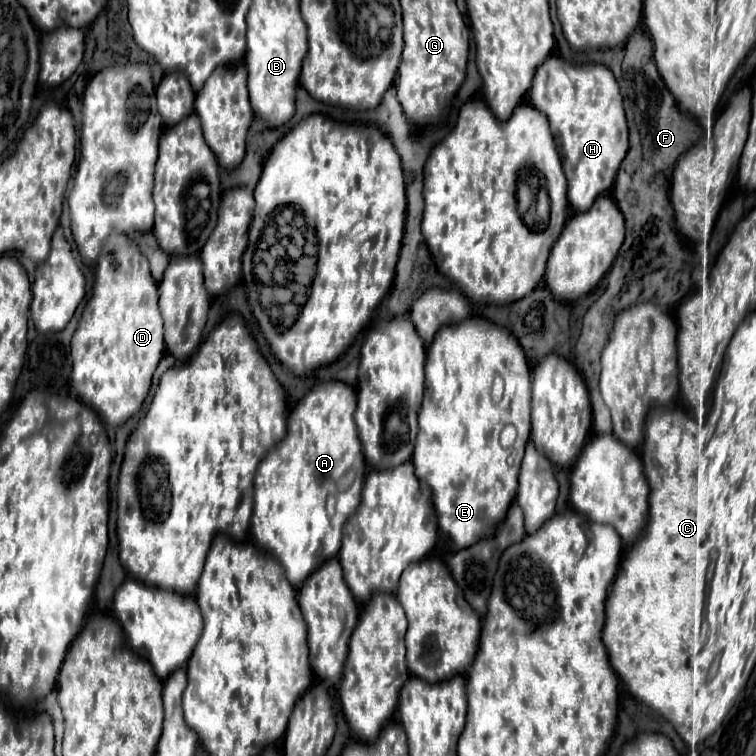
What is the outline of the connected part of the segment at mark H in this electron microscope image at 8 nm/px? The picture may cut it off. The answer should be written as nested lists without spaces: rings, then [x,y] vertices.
[[[549,55],[533,77],[529,101],[549,119],[569,181],[567,197],[571,207],[587,211],[599,195],[613,187],[615,173],[629,147],[623,97],[611,69],[603,63],[575,65],[563,57]]]

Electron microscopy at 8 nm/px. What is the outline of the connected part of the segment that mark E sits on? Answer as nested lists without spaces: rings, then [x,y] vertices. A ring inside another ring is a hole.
[[[469,317],[469,321],[461,321],[461,325],[449,325],[449,329],[441,329],[441,333],[437,333],[437,341],[433,341],[433,345],[427,349],[425,397],[419,411],[419,433],[415,441],[413,463],[417,477],[431,487],[439,531],[453,541],[453,549],[465,549],[477,539],[489,537],[495,531],[495,525],[503,521],[517,491],[517,473],[531,431],[529,403],[531,369],[513,333],[483,317]],[[493,373],[501,375],[505,381],[505,393],[499,403],[491,399]],[[507,423],[513,423],[519,433],[511,449],[503,449],[499,443],[499,433]]]

